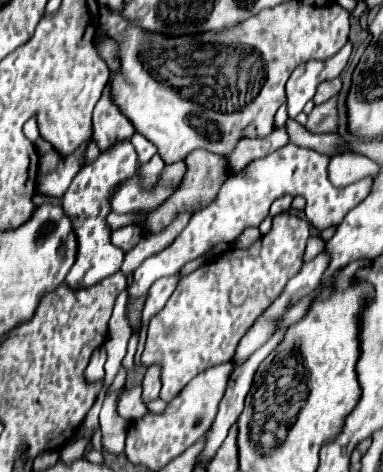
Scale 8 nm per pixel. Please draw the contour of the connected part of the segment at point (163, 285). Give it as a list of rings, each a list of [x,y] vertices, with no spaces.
[[[176,274],[174,277],[161,278],[157,280],[157,282],[155,282],[149,289],[147,302],[145,303],[142,312],[142,327],[134,359],[135,369],[141,365],[140,357],[144,350],[150,318],[165,306],[167,300],[177,287],[178,282],[179,278],[178,274]]]

